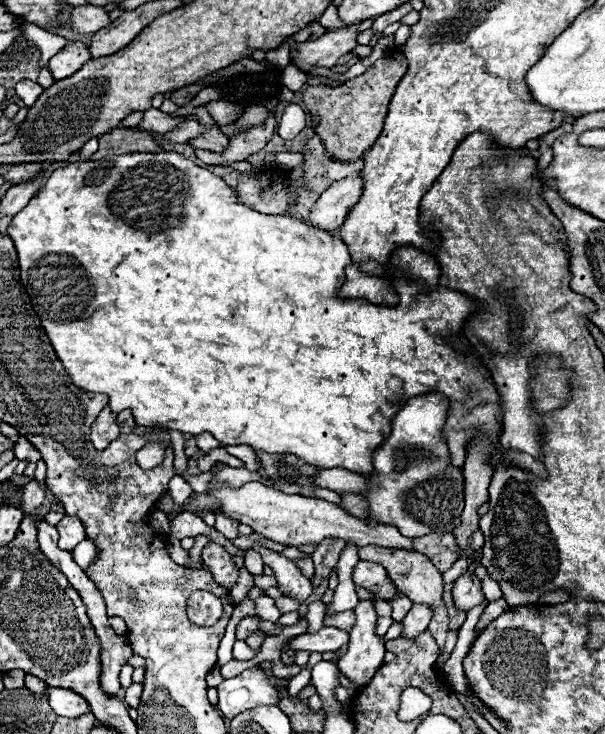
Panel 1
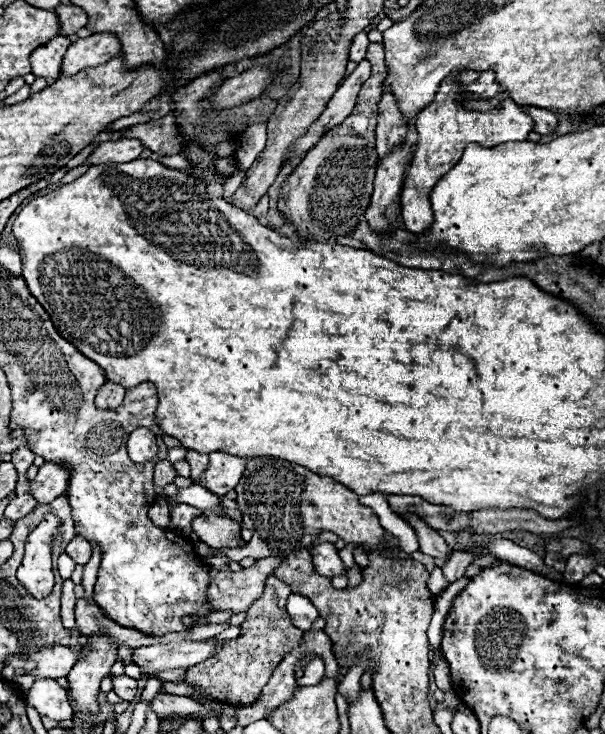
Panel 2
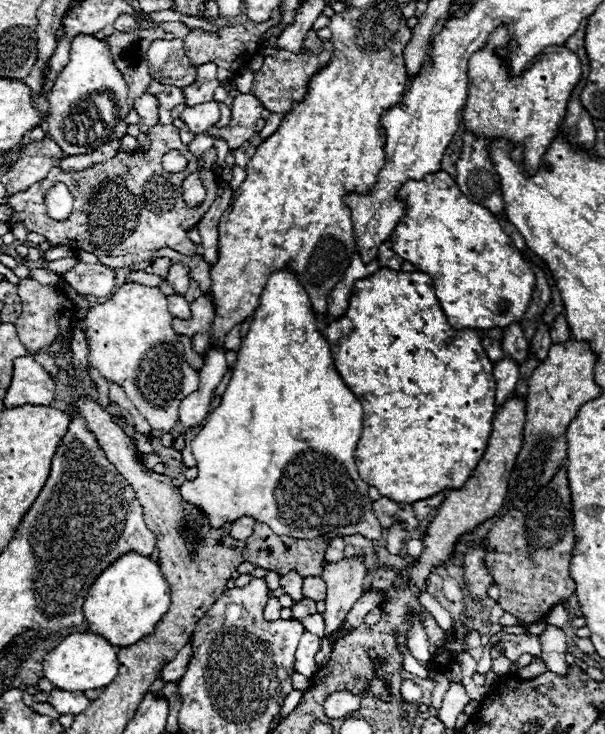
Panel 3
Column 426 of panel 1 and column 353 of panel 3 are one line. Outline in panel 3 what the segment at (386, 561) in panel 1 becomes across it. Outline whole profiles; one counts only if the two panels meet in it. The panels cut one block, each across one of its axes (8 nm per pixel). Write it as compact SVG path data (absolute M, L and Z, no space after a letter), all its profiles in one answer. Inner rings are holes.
M356 556L350 560L340 560L340 564L326 564L320 578L326 582L326 610L322 616L326 636L330 636L342 628L354 602L364 594L366 568Z

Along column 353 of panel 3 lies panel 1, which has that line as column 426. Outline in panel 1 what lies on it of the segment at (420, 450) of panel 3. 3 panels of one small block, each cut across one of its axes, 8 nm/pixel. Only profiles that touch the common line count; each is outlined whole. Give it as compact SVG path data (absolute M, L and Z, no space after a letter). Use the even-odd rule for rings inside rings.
M162 150L132 152L120 156L112 154L104 160L86 160L62 166L50 174L44 188L28 202L28 206L12 218L8 236L14 240L18 252L22 284L30 294L32 304L40 316L40 324L46 330L46 336L56 356L64 364L70 380L86 392L108 394L112 412L118 414L122 410L132 410L132 416L140 426L172 428L194 436L208 432L224 446L250 444L254 450L296 454L318 468L348 468L350 472L370 474L372 452L384 442L384 438L390 436L392 416L400 410L402 402L412 396L440 390L446 398L450 398L450 414L444 426L444 434L454 466L464 464L466 446L474 436L474 426L486 430L488 434L492 432L498 442L498 436L502 432L502 402L496 394L494 384L490 382L486 368L480 366L474 356L464 356L462 352L452 350L446 340L450 334L462 334L462 324L476 308L472 300L442 286L438 286L438 290L434 292L426 292L422 282L410 282L402 276L402 272L394 270L388 272L400 296L400 302L396 306L398 310L370 304L360 298L336 298L336 290L344 284L344 268L352 262L350 252L340 238L312 228L292 216L260 214L242 204L236 204L236 194L220 176L196 166L192 160L178 152Z

